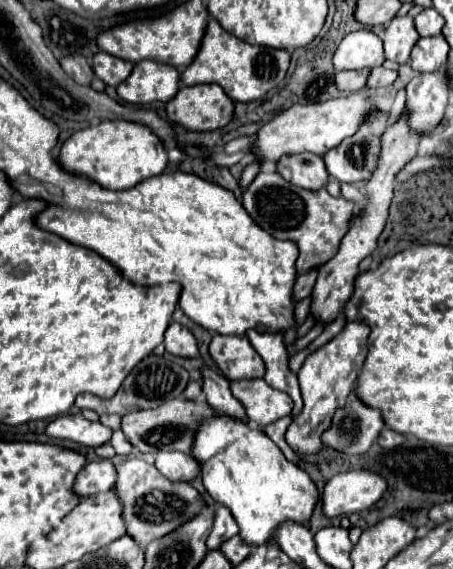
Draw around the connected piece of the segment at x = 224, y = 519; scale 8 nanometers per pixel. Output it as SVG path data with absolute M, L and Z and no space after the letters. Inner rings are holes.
M218 505L216 513L214 513L214 529L208 537L208 549L220 549L222 541L226 541L234 535L238 535L238 525L236 525L234 517L230 515L230 509Z

